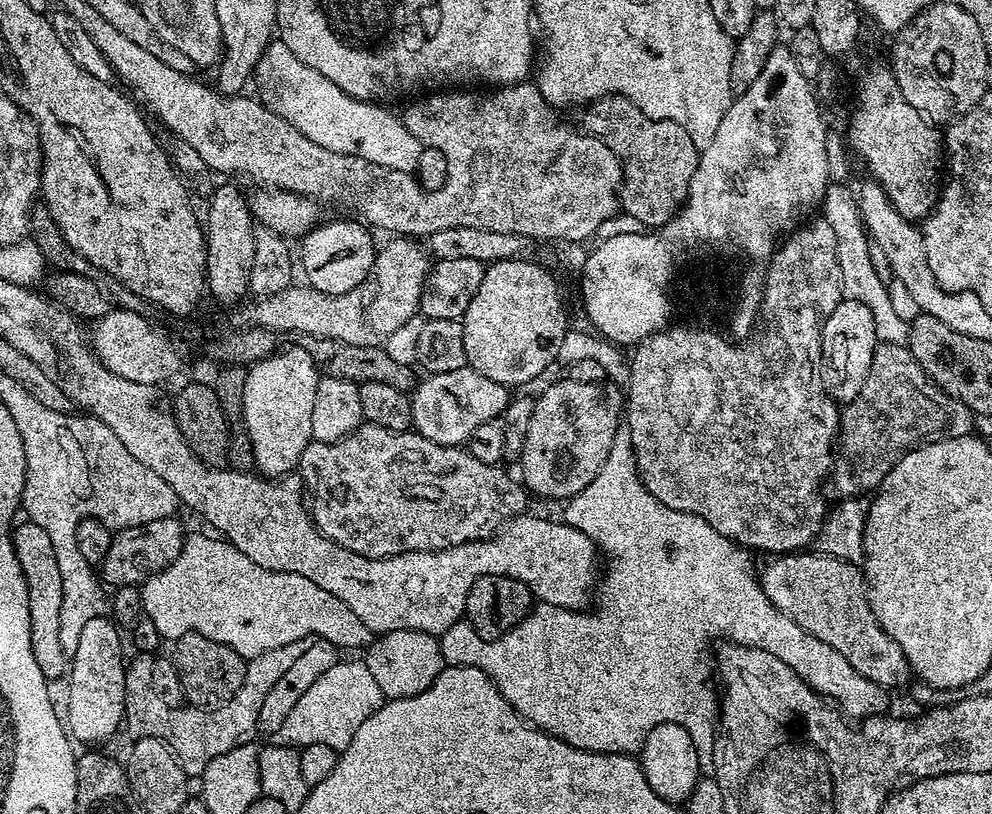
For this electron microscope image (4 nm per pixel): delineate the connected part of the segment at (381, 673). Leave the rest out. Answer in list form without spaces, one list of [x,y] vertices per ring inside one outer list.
[[[412,628],[386,632],[377,637],[367,649],[364,661],[374,682],[378,683],[378,688],[388,700],[420,694],[433,684],[434,678],[445,667],[439,639],[428,632],[414,631]]]

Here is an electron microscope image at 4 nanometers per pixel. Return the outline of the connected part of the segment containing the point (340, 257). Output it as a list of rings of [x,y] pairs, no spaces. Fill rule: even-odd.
[[[352,220],[321,223],[299,241],[298,260],[299,263],[300,260],[304,263],[304,272],[308,275],[307,283],[331,296],[354,290],[354,286],[358,286],[366,278],[366,274],[370,274],[376,257],[378,244],[377,241],[372,241],[373,233],[363,223]]]

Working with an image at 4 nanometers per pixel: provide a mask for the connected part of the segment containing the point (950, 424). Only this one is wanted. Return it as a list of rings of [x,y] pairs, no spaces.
[[[877,343],[862,390],[841,411],[830,484],[832,480],[837,497],[863,497],[879,488],[880,481],[907,452],[921,444],[967,436],[973,431],[972,420],[974,413],[958,398],[943,392],[918,366],[909,348]]]

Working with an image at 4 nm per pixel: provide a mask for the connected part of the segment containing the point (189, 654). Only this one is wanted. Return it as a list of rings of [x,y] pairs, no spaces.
[[[186,632],[175,641],[174,648],[176,673],[180,675],[184,699],[189,705],[209,710],[223,706],[244,685],[248,669],[245,657],[239,656],[230,646],[214,642],[197,632]]]

